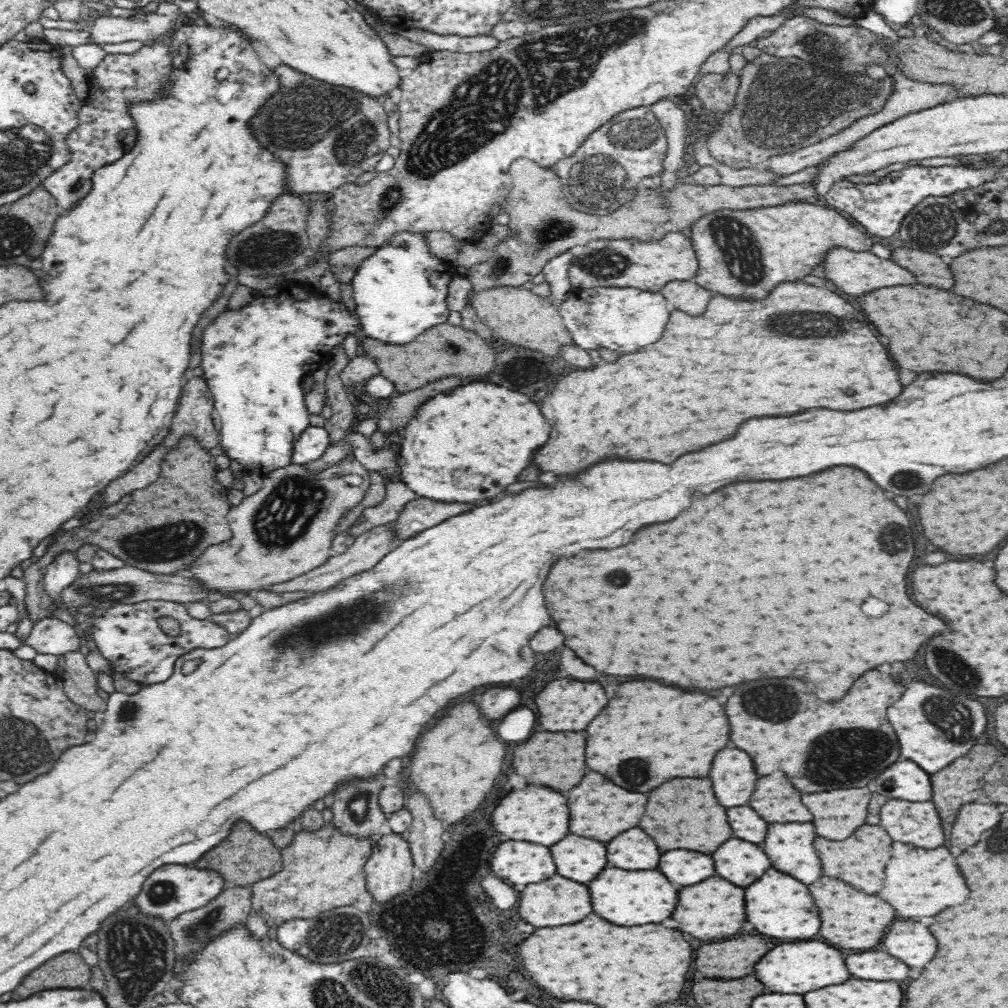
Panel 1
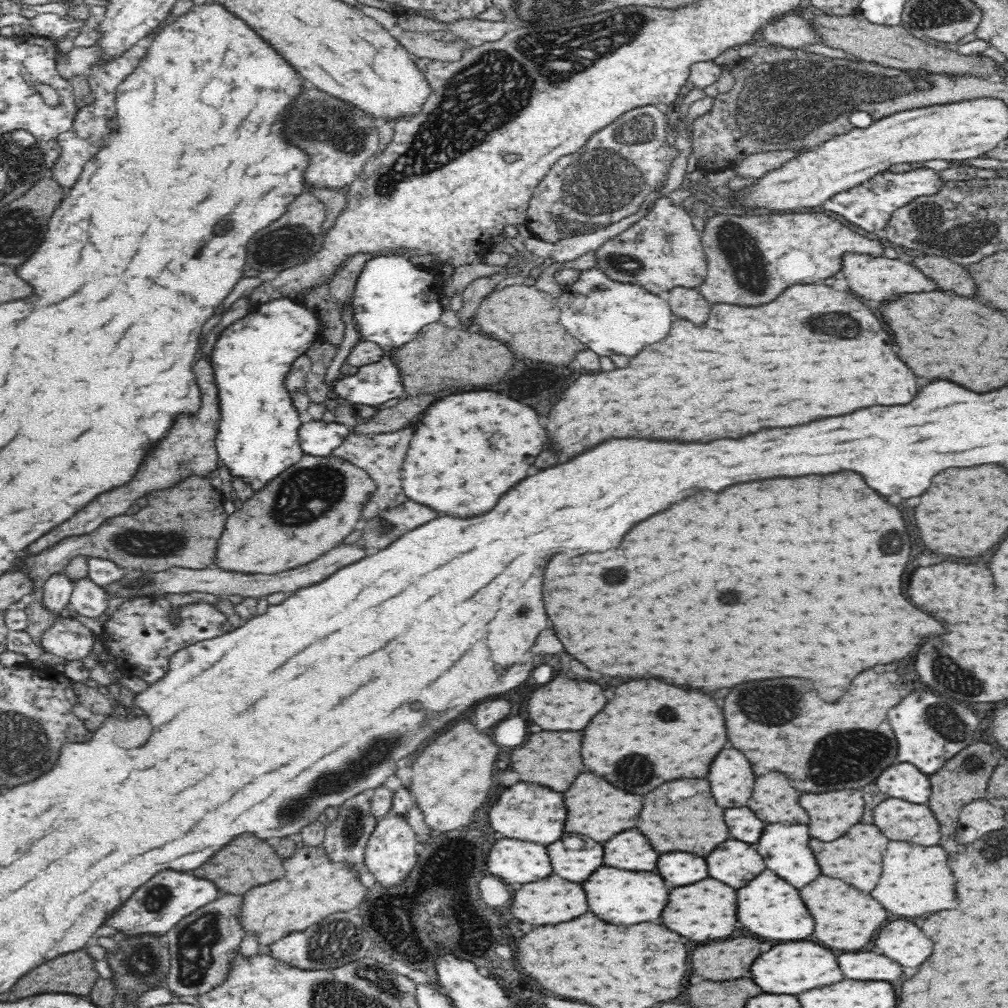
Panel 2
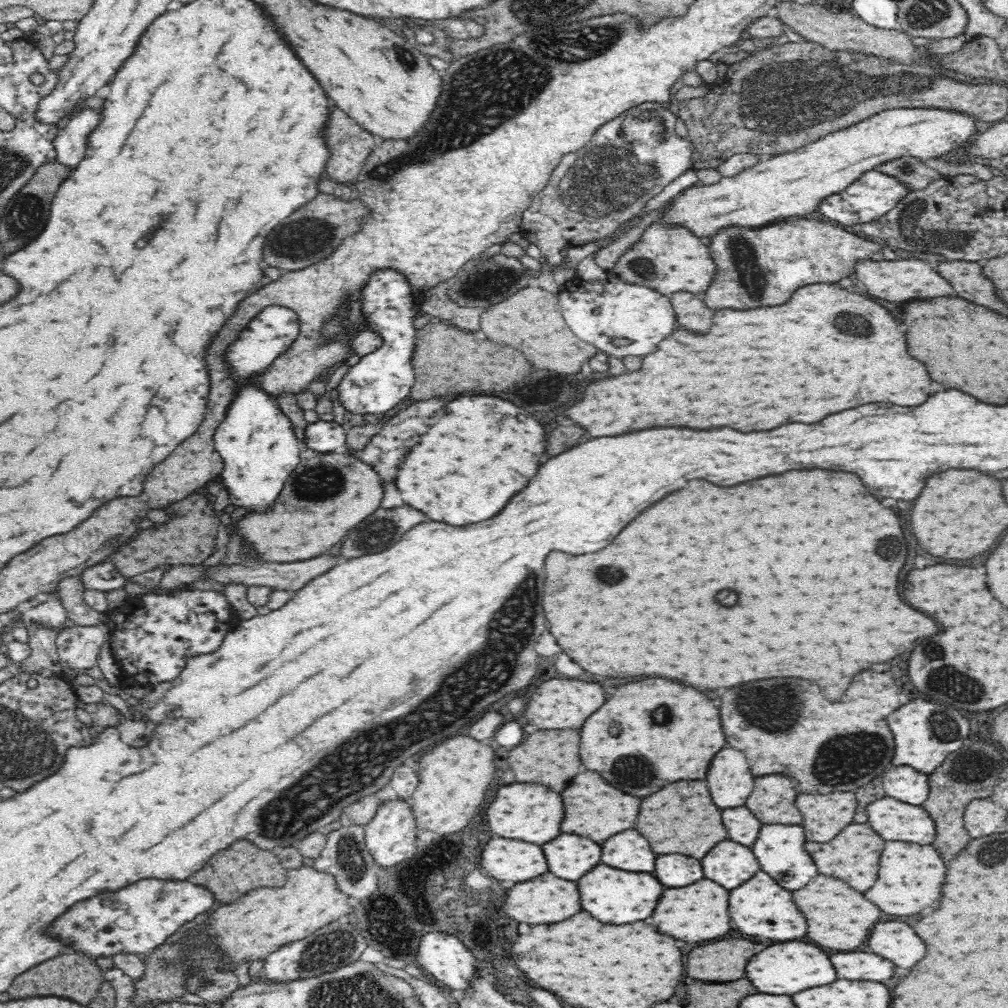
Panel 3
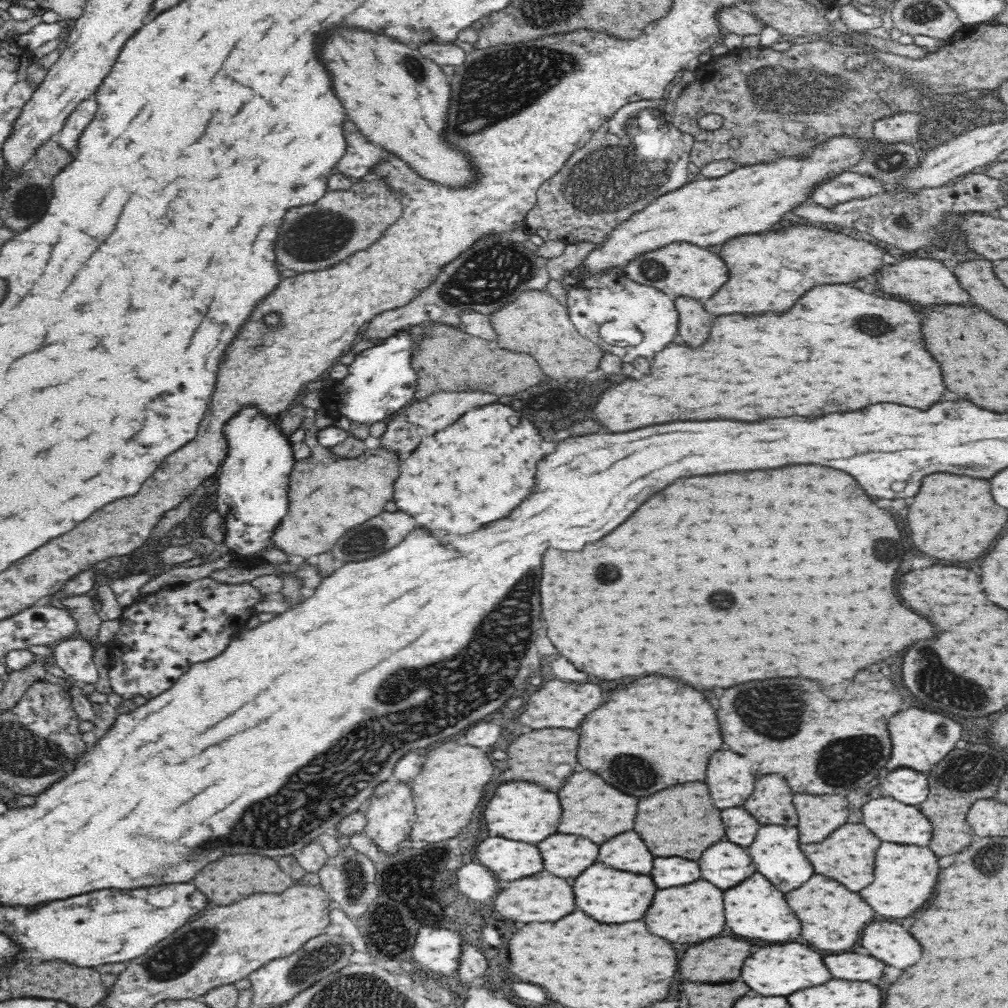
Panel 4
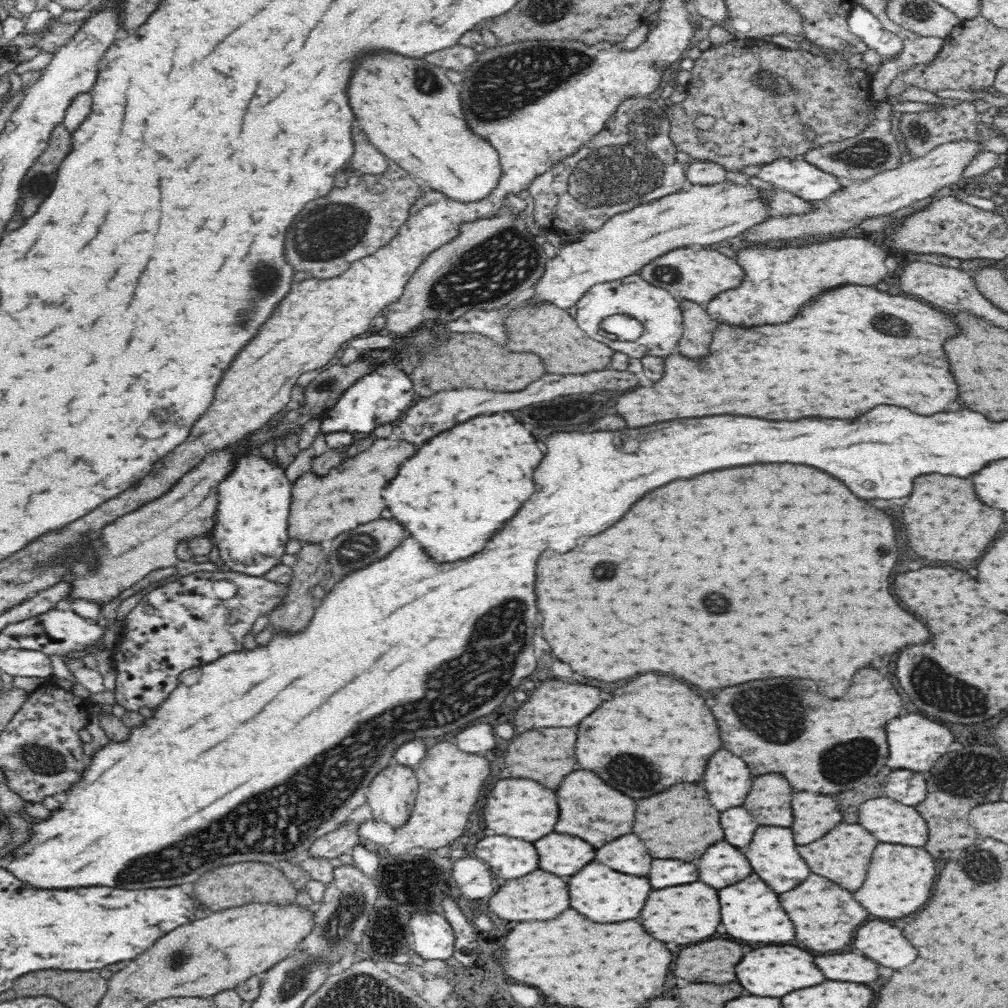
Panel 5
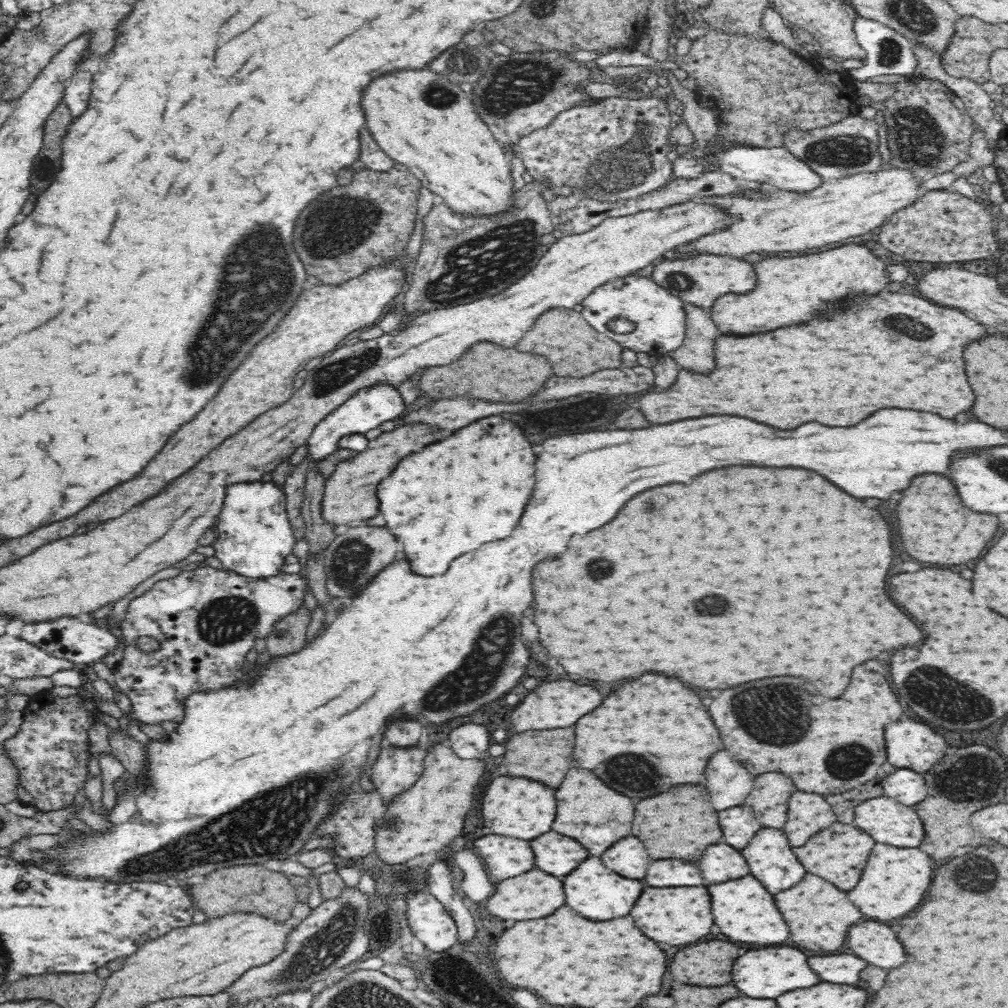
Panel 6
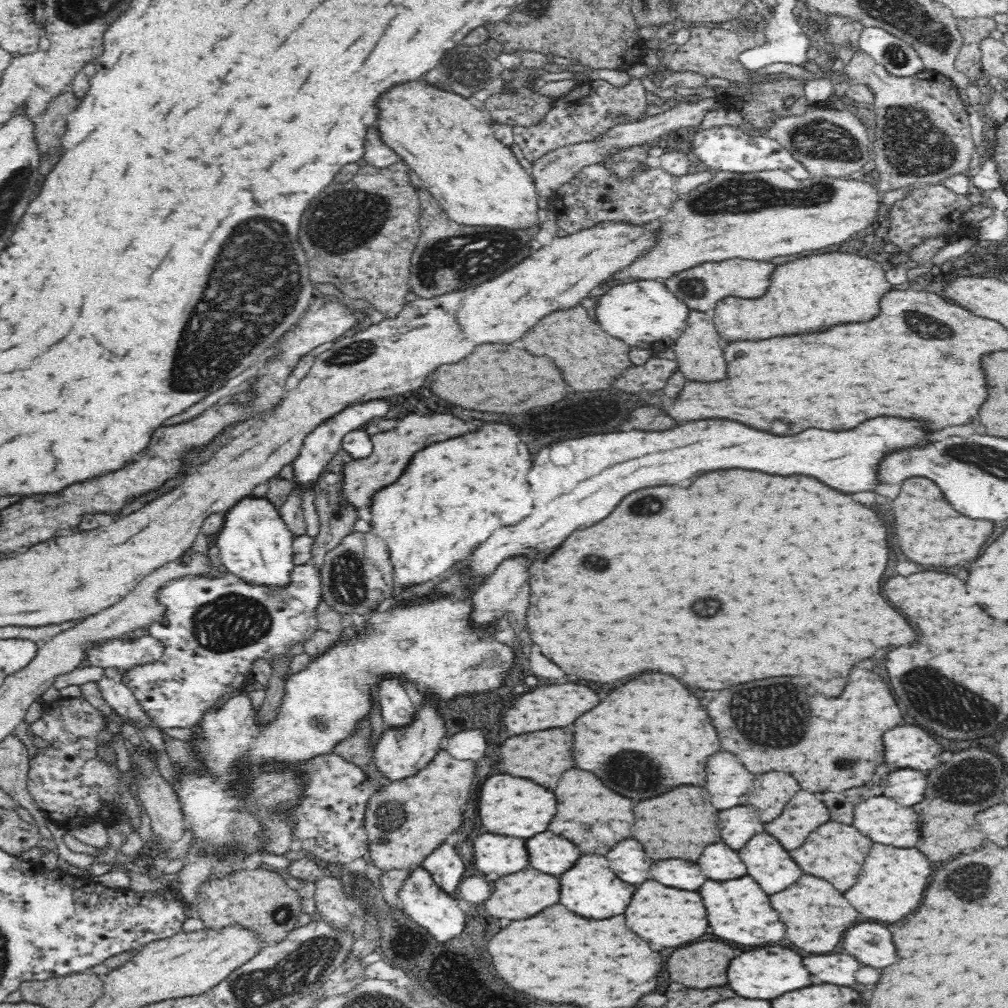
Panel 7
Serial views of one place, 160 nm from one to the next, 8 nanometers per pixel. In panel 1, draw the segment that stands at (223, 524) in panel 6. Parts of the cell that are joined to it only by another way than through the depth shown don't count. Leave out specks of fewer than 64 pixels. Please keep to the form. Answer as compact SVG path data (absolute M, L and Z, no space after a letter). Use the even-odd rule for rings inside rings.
M288 281L258 294L244 310L226 312L210 324L202 338L202 366L214 398L215 412L222 419L219 449L226 452L226 457L242 466L246 474L260 477L290 466L295 442L310 423L310 413L299 387L300 377L327 362L334 345L342 344L348 334L360 336L359 331L357 317L344 304L336 304L320 292Z

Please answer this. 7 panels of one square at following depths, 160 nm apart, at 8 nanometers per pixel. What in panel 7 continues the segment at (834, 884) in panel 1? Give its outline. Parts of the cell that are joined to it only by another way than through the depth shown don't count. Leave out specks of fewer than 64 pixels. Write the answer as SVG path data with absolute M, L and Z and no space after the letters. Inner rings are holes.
M806 874L794 886L770 896L770 902L786 924L786 938L792 942L792 946L810 954L832 952L840 944L844 930L850 928L858 918L848 900L834 890L832 884Z

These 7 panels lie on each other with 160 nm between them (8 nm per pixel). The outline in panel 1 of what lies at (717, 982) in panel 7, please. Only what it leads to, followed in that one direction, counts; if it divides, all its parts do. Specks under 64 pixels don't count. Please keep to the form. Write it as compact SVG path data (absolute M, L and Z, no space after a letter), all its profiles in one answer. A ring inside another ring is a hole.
M744 936L700 946L694 954L694 966L706 978L740 978L750 974L752 964L766 952L766 940Z

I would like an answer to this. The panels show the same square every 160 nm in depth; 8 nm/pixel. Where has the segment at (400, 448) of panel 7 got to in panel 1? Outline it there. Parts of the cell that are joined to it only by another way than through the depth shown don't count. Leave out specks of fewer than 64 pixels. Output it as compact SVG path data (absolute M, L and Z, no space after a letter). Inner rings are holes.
M356 460L338 462L320 472L312 472L308 464L292 463L287 468L262 476L263 486L255 494L244 497L237 506L227 512L227 521L232 532L230 540L209 546L204 554L184 573L210 587L222 591L258 592L269 584L285 581L320 566L333 554L332 540L342 518L352 512L370 488L370 474Z

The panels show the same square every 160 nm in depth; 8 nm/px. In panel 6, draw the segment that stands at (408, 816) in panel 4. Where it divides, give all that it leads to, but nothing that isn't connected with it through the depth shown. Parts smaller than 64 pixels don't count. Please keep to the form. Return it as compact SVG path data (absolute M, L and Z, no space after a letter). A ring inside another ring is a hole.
M419 743L409 747L391 745L380 749L377 759L368 768L368 773L384 803L387 804L394 795L410 788L410 784L422 776L429 749L429 746Z

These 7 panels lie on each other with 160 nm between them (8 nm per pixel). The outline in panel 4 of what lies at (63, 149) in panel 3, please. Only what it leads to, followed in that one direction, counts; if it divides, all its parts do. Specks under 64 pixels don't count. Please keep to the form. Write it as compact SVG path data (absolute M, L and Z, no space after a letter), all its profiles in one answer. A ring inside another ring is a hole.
M88 97L78 104L63 124L60 134L58 134L58 143L70 153L72 153L72 148L76 146L76 140L78 140L82 129L94 118L96 109L97 100L95 97Z

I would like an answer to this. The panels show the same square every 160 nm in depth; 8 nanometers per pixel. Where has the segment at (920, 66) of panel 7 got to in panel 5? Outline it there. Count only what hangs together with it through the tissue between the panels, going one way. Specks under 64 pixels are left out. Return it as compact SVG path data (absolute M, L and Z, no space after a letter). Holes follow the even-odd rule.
M860 4L850 12L847 21L850 32L860 38L869 50L880 54L878 64L868 64L864 68L871 76L876 74L884 64L894 60L904 49L903 40L895 32L886 29L870 11Z

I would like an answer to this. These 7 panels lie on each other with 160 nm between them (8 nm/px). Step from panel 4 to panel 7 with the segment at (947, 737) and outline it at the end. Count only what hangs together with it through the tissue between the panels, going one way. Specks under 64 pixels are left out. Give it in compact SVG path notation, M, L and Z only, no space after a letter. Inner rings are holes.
M898 726L886 732L884 736L886 762L896 764L897 769L932 770L940 764L940 754L942 754L940 744L934 738L930 738L922 728L916 728L916 726Z

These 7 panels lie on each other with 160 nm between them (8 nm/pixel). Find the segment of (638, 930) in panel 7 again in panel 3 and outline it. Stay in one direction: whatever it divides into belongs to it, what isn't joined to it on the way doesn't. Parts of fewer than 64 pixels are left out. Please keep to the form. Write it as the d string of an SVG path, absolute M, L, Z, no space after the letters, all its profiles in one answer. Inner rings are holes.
M700 880L686 888L668 888L662 892L652 916L648 918L664 936L684 942L704 942L724 936L730 926L728 918L728 890L718 888L712 880Z

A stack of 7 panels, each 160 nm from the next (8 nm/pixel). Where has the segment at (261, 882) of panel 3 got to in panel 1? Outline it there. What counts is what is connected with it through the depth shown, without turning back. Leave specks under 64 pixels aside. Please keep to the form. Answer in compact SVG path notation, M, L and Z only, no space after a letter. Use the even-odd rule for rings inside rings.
M236 828L228 840L224 840L218 848L214 848L214 852L210 852L210 856L204 856L198 864L194 864L194 868L198 870L214 870L218 872L226 882L226 886L246 887L271 878L282 870L283 862L281 861L281 850L276 848L272 839L264 833L246 832L242 828Z

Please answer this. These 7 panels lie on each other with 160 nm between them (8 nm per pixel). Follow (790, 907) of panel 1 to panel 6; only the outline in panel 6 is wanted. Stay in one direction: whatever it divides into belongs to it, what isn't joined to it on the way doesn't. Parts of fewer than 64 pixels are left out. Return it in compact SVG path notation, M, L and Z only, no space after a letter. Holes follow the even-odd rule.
M748 874L738 880L710 884L708 894L710 894L710 902L712 902L714 924L732 942L770 946L770 944L780 944L780 942L788 940L788 926L786 926L784 918L776 910L772 896L764 890L764 886L754 876Z

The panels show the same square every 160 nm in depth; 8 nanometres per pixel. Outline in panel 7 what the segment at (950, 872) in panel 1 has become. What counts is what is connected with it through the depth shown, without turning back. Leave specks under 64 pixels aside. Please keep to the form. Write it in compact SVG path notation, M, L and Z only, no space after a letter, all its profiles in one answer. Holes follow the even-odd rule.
M874 844L866 864L858 876L858 882L844 894L860 916L876 922L896 922L904 914L918 908L926 882L930 876L930 864L916 848L890 848L886 844Z

